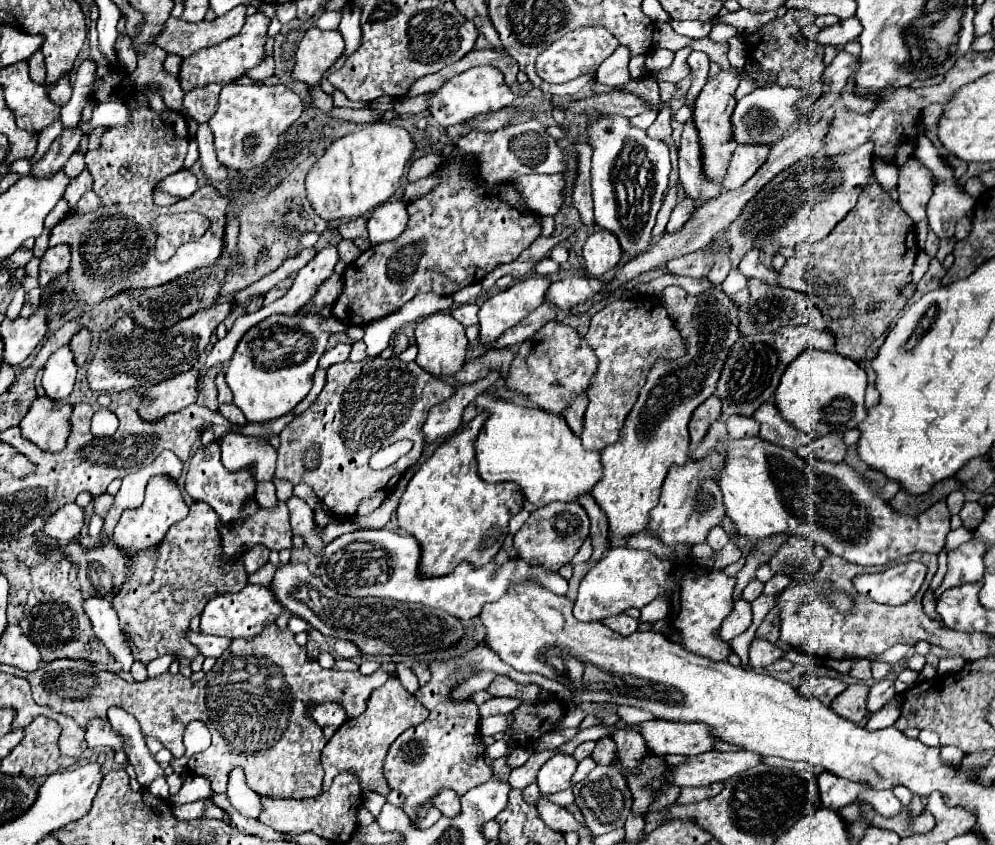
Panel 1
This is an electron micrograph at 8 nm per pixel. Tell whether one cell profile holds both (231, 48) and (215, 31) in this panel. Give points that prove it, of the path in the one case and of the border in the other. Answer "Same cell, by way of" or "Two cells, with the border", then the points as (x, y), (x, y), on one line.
Two cells, with the border (182, 59), (187, 59), (192, 53), (204, 49), (204, 47), (208, 48), (218, 45), (223, 40), (237, 35), (246, 24), (247, 17)

